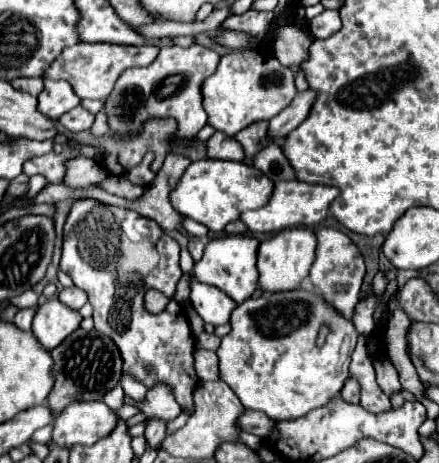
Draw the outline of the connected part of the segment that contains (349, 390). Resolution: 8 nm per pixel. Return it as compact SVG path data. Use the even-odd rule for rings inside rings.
M348 378L345 382L340 396L347 402L358 404L360 401L360 385L354 378Z

